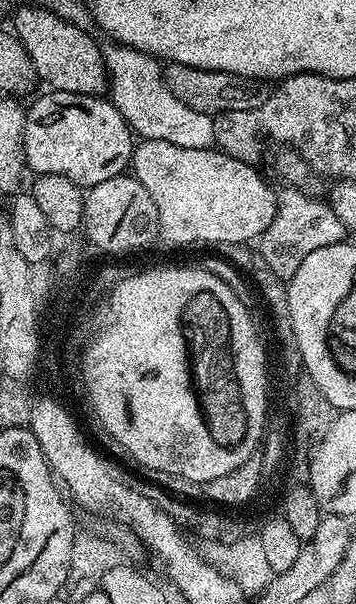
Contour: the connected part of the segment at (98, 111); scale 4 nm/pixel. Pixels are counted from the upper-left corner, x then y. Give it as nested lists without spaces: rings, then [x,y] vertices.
[[[53,90],[45,93],[34,105],[26,108],[26,166],[31,173],[60,174],[72,182],[76,182],[84,190],[105,182],[113,176],[123,175],[131,167],[136,147],[135,137],[130,127],[124,122],[120,110],[111,104],[109,99],[84,94],[68,94]]]

